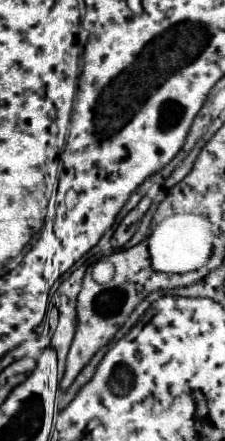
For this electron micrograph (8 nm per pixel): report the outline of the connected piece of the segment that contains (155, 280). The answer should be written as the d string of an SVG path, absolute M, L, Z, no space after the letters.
M144 241L130 249L119 250L106 257L116 273L112 277L110 283L100 285L92 279L92 271L86 271L84 283L82 283L82 291L78 293L78 303L76 303L76 311L78 311L78 325L76 325L76 335L66 359L66 371L64 377L60 381L60 391L66 391L72 381L78 377L78 373L88 365L88 361L94 357L94 353L104 347L114 335L116 331L126 323L128 315L134 311L134 307L152 291L158 289L174 289L174 287L184 287L190 285L194 279L194 271L192 273L184 273L184 275L164 275L164 273L156 273L150 267L150 257L148 257L147 246L144 246Z

